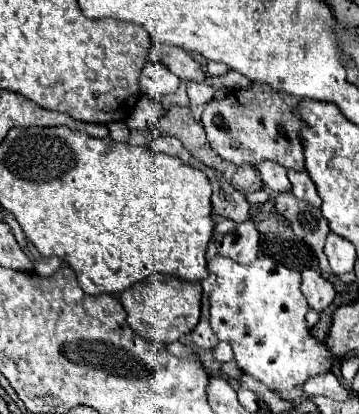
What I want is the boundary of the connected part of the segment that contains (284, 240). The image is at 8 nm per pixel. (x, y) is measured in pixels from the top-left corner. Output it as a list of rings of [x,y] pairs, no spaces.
[[[274,198],[266,204],[250,206],[250,220],[254,222],[256,230],[260,232],[260,248],[266,256],[274,262],[280,262],[294,270],[304,270],[318,266],[316,256],[312,254],[310,246],[302,242],[290,228],[288,220],[284,220],[276,208]]]

